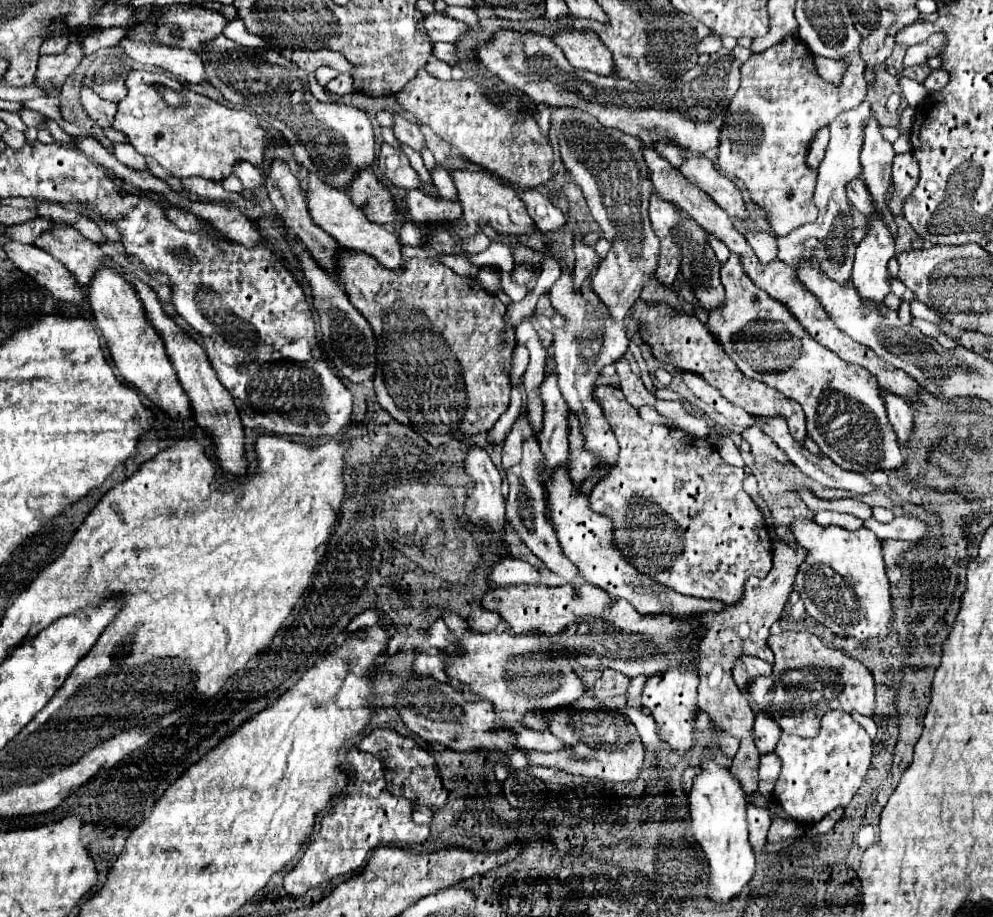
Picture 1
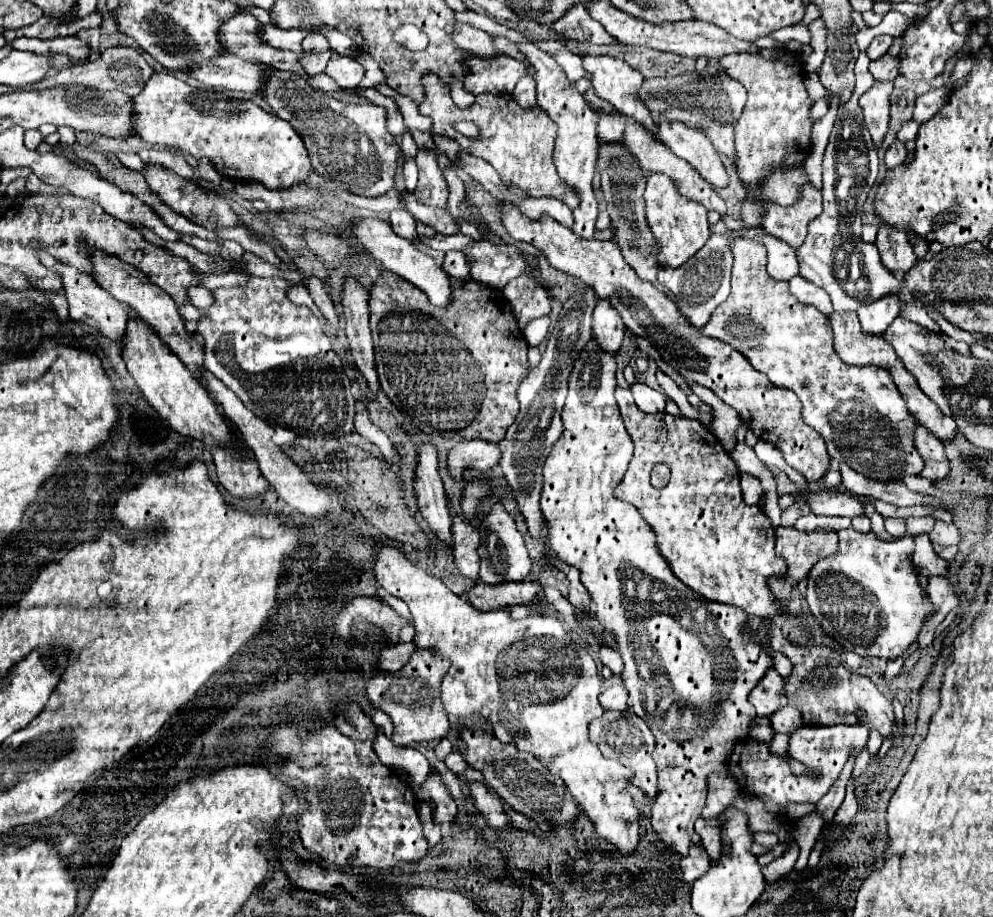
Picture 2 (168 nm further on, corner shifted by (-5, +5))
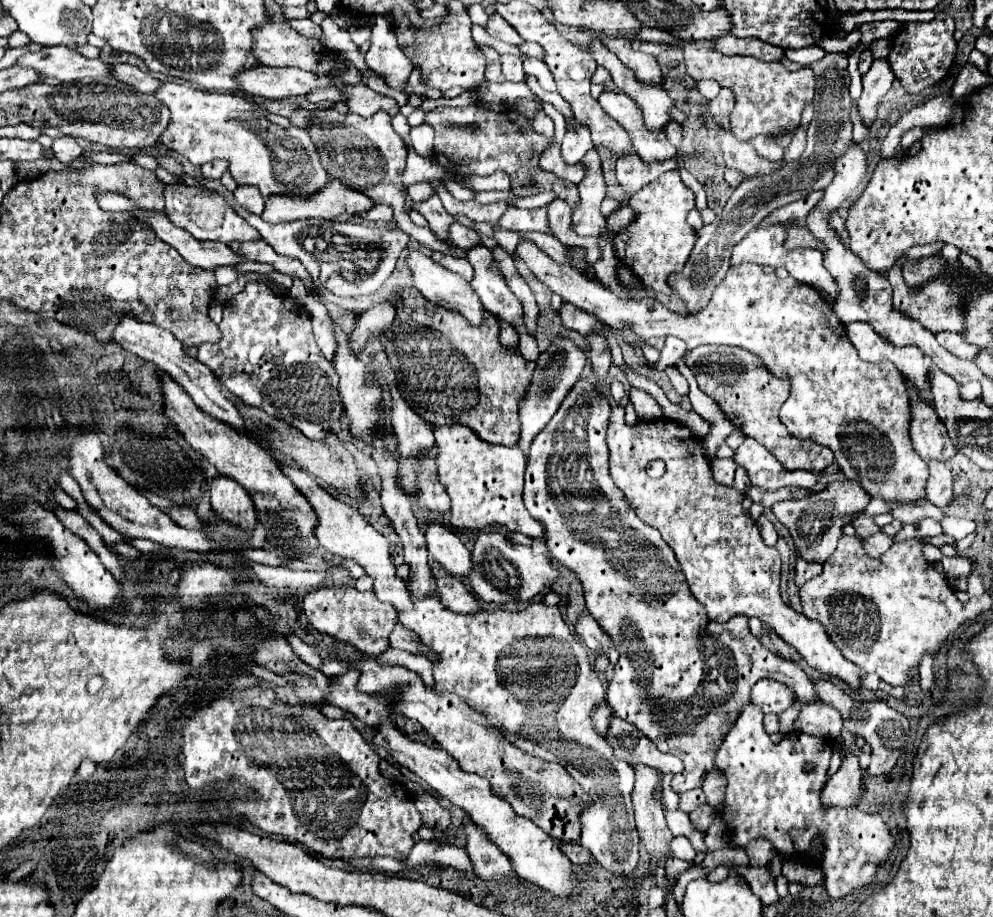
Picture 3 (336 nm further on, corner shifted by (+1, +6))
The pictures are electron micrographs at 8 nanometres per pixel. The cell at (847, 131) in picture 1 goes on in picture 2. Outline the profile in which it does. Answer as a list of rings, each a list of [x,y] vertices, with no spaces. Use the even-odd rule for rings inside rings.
[[[860,52],[854,65],[854,93],[850,101],[838,111],[824,153],[824,211],[808,225],[808,237],[796,249],[800,275],[812,279],[816,285],[826,289],[834,309],[838,311],[856,311],[858,305],[876,301],[878,297],[892,291],[898,291],[898,297],[902,301],[902,283],[882,265],[876,245],[862,241],[862,209],[866,195],[878,177],[876,145],[870,139],[870,133],[862,121],[862,109],[858,107],[858,99],[874,85],[874,77],[868,71],[868,63],[870,59],[864,52]]]

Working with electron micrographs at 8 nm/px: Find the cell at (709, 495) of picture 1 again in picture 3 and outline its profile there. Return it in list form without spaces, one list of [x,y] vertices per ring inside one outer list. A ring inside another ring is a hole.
[[[616,406],[612,408],[610,414],[610,424],[606,430],[606,442],[610,450],[610,476],[614,484],[626,494],[628,504],[636,510],[636,514],[652,528],[656,528],[662,538],[668,542],[668,546],[674,550],[682,572],[686,576],[686,582],[690,586],[692,596],[706,608],[708,620],[718,620],[718,622],[728,622],[732,616],[756,616],[768,628],[780,636],[786,644],[796,648],[796,652],[808,662],[810,668],[822,672],[824,676],[838,678],[846,682],[854,692],[860,690],[864,672],[846,660],[842,652],[834,646],[830,636],[826,634],[826,628],[818,620],[808,620],[804,614],[792,610],[782,598],[780,598],[780,556],[776,548],[770,548],[764,544],[760,538],[758,526],[744,514],[742,508],[742,492],[722,486],[712,478],[710,470],[710,460],[704,456],[702,442],[696,438],[686,426],[680,426],[678,422],[672,420],[656,420],[656,422],[636,422],[636,426],[628,426],[624,422],[624,408]],[[660,458],[666,462],[666,474],[658,480],[652,480],[646,476],[644,468],[648,466],[650,460]]]

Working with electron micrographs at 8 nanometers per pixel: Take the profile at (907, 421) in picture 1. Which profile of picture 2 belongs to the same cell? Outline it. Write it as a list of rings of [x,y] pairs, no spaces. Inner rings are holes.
[[[916,423],[914,445],[916,445],[920,457],[924,459],[924,469],[920,475],[928,481],[944,479],[948,475],[948,459],[944,455],[942,441],[938,437],[934,437],[924,425]]]

